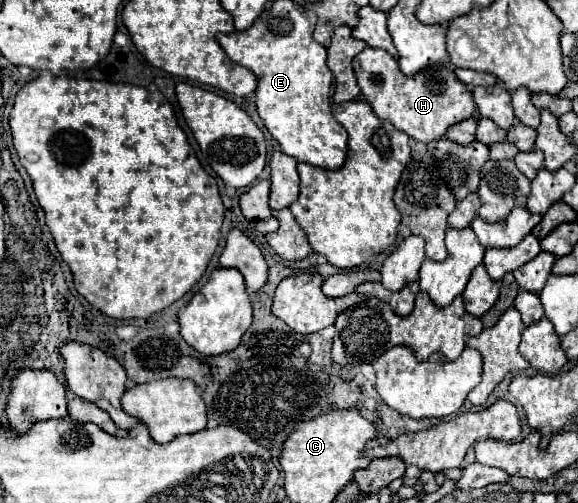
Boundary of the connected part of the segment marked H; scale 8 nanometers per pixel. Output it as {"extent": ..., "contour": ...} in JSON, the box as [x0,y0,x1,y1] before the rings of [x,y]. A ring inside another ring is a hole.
{"extent":[353,48,475,142],"contour":[[[365,48],[355,56],[353,68],[361,94],[365,96],[365,102],[373,108],[373,112],[379,114],[381,120],[391,120],[397,130],[419,142],[433,142],[437,138],[443,138],[453,124],[471,118],[475,112],[471,92],[455,78],[453,70],[449,70],[449,64],[429,68],[409,78],[401,74],[399,64],[391,54],[379,48]]]}

